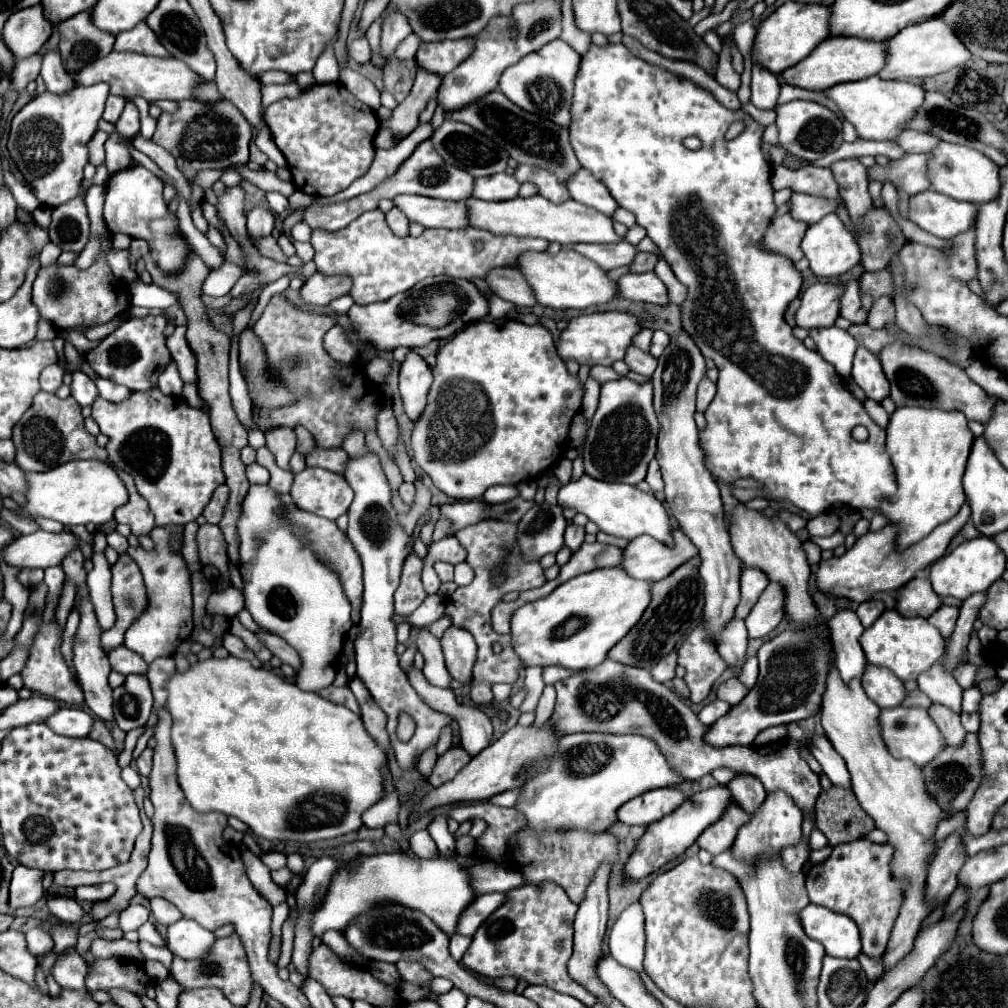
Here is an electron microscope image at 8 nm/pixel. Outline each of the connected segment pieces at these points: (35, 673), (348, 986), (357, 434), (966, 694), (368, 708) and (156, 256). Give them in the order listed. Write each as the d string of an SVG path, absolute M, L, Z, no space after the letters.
M42 623L40 625L40 631L36 635L36 641L32 645L32 651L30 651L30 659L22 671L22 679L24 679L24 687L28 687L30 691L36 691L36 693L42 693L42 695L48 695L56 701L66 701L66 703L80 703L84 697L82 697L82 689L80 685L76 683L72 671L66 667L64 659L62 659L62 653L60 653L60 629L56 623Z
M322 943L320 947L316 947L310 957L308 957L308 975L316 981L320 981L324 985L324 989L328 991L330 997L336 997L336 995L342 995L350 1001L356 1001L356 999L362 999L374 1007L386 1007L386 1003L390 1005L396 997L394 997L394 987L392 985L384 985L382 981L378 981L370 969L366 967L352 967L344 961L340 961L340 957L326 945Z
M356 429L347 435L342 447L350 457L359 457L369 451L365 443L364 433Z
M977 686L964 690L962 699L962 712L978 712L979 703L982 697L983 695Z
M354 675L354 679L348 683L348 687L352 689L352 693L354 693L354 697L356 697L358 705L360 705L360 717L364 721L366 731L378 741L378 745L382 745L388 751L390 741L388 741L388 733L386 733L384 713L380 711L380 707L376 707L370 691L362 683L362 679L358 679L358 675Z
M142 165L110 175L106 181L104 221L110 233L128 233L134 239L144 239L150 247L152 261L168 275L180 271L192 251L188 239L180 231L178 215L168 209L168 203L162 197L162 181Z

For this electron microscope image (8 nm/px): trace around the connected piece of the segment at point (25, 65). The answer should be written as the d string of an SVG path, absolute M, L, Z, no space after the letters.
M32 55L28 59L16 61L16 65L12 69L12 77L10 77L10 91L22 93L26 89L26 85L38 77L40 61L42 61L40 55Z

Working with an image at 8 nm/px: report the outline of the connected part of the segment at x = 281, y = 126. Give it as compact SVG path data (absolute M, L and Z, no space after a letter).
M316 83L298 97L280 99L266 107L264 121L288 161L294 187L302 193L314 197L336 195L366 175L374 161L374 137L380 127L378 117L344 83Z

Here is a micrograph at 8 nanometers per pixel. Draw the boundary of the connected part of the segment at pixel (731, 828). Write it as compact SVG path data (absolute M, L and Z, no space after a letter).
M730 803L724 811L724 815L712 823L708 829L702 831L702 835L696 839L696 843L706 849L712 855L718 855L720 851L726 851L728 847L732 847L734 839L736 839L736 831L748 823L748 813L744 813L744 809L740 809L738 803Z

